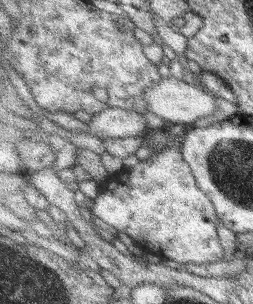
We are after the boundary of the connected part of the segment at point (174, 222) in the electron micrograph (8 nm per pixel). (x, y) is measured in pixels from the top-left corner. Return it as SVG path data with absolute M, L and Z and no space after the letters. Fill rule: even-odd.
M173 144L157 151L146 161L141 161L128 171L111 175L102 185L102 193L95 199L92 215L115 227L121 233L132 236L136 249L157 255L164 260L183 264L211 264L225 259L225 248L219 236L219 218L213 200L200 187L192 165L185 160L180 144Z

